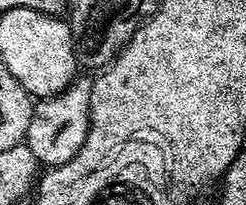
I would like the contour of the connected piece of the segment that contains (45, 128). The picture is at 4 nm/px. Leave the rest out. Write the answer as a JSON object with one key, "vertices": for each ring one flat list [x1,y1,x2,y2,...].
{"vertices":[[74,78,69,87,63,89,63,93,33,104,31,125,27,125,24,144,31,149,31,153,35,153,38,164,46,168,58,167,71,161,71,157,83,149,89,128,89,101,93,84,88,78,81,78]]}

